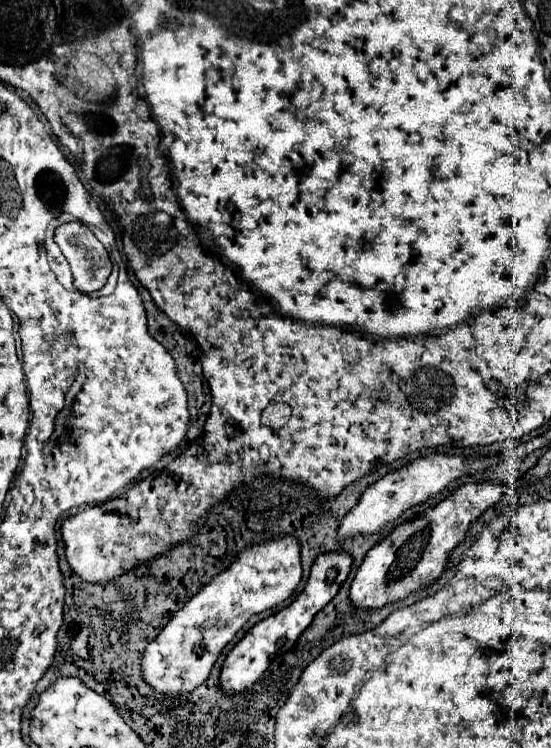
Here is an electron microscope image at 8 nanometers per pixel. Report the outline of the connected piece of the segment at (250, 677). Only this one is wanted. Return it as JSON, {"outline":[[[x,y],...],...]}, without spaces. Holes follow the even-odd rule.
{"outline":[[[330,551],[330,553],[324,553],[324,555],[318,555],[314,565],[312,565],[312,573],[310,573],[310,579],[304,587],[304,591],[284,609],[280,609],[278,613],[262,619],[260,623],[256,623],[240,643],[236,643],[232,647],[232,651],[228,653],[224,665],[222,665],[222,675],[220,675],[220,685],[222,685],[222,691],[226,693],[236,693],[236,691],[242,691],[244,687],[250,687],[252,683],[256,683],[256,679],[260,679],[260,675],[268,669],[270,661],[280,653],[278,649],[278,639],[288,639],[290,645],[300,637],[300,633],[312,623],[314,615],[338,593],[340,585],[346,581],[350,569],[352,569],[352,555],[346,553],[346,551]],[[330,567],[338,567],[340,573],[336,577],[336,581],[332,585],[326,583],[326,571]]]}

